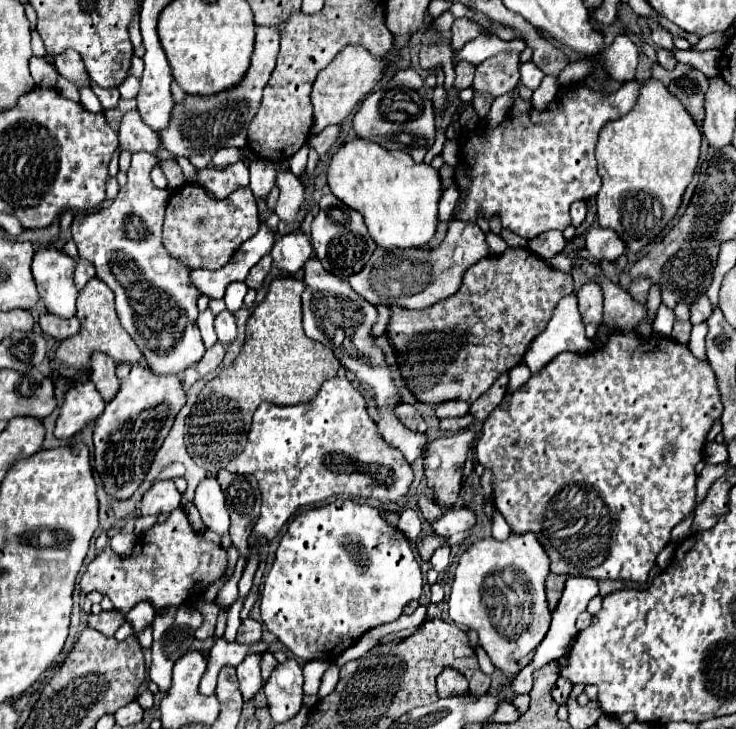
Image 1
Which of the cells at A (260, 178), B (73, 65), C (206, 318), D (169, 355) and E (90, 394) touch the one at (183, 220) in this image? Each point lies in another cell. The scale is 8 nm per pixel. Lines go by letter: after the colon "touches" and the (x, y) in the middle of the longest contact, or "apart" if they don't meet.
A: touches (252, 193)
B: apart
C: apart
D: touches (162, 237)
E: apart

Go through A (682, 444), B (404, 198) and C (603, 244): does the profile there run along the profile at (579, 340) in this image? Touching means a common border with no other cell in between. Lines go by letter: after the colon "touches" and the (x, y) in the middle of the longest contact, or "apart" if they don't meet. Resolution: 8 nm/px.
A: touches (564, 352)
B: apart
C: apart

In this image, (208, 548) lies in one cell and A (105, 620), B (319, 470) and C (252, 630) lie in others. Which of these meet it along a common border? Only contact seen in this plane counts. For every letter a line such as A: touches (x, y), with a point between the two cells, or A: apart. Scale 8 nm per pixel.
A: touches (120, 609)
B: apart
C: apart

